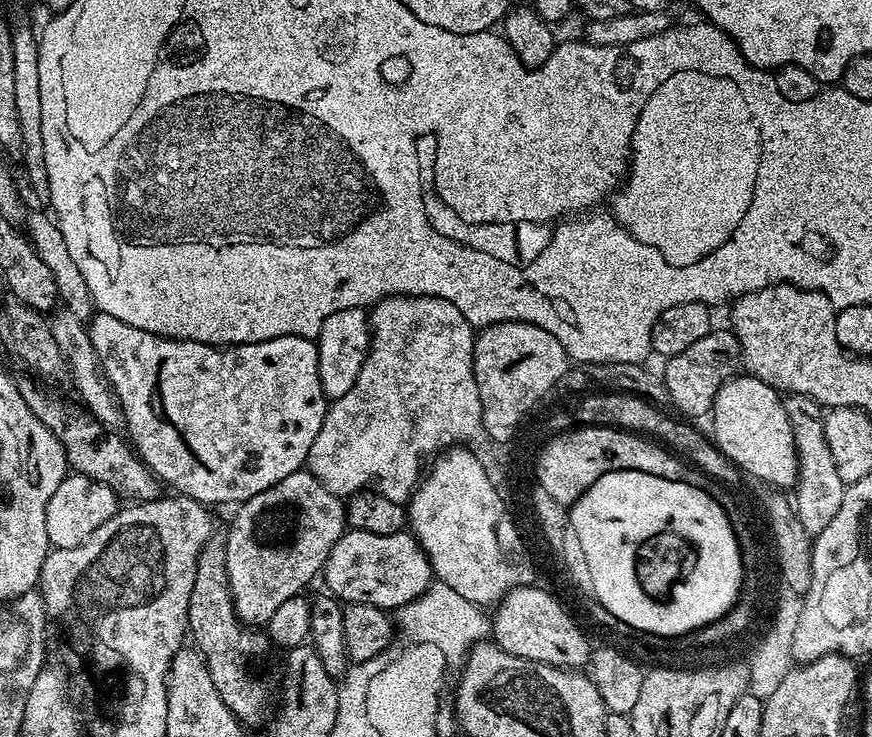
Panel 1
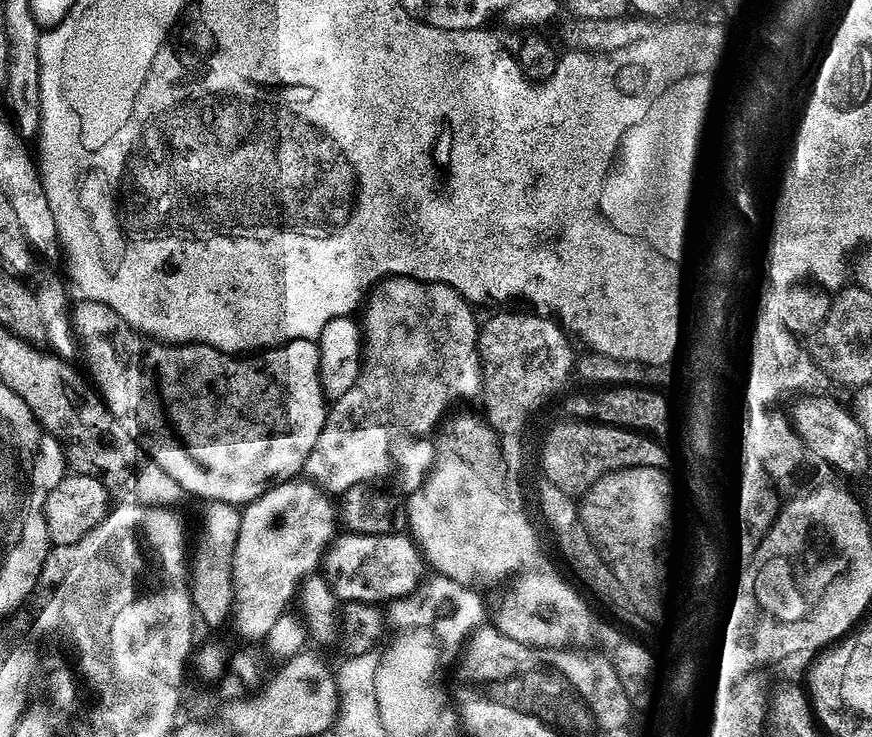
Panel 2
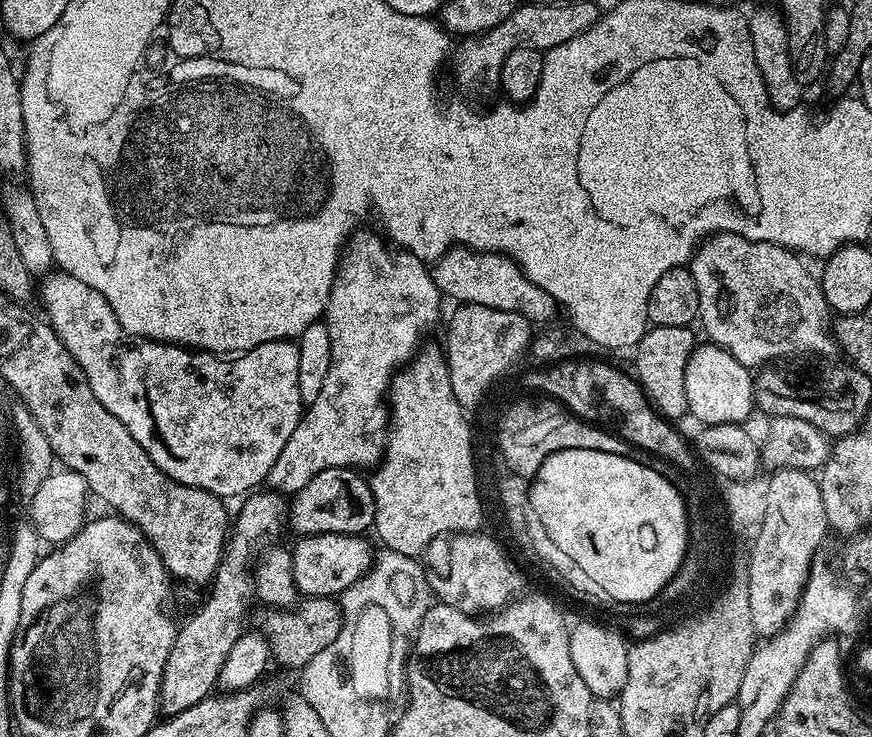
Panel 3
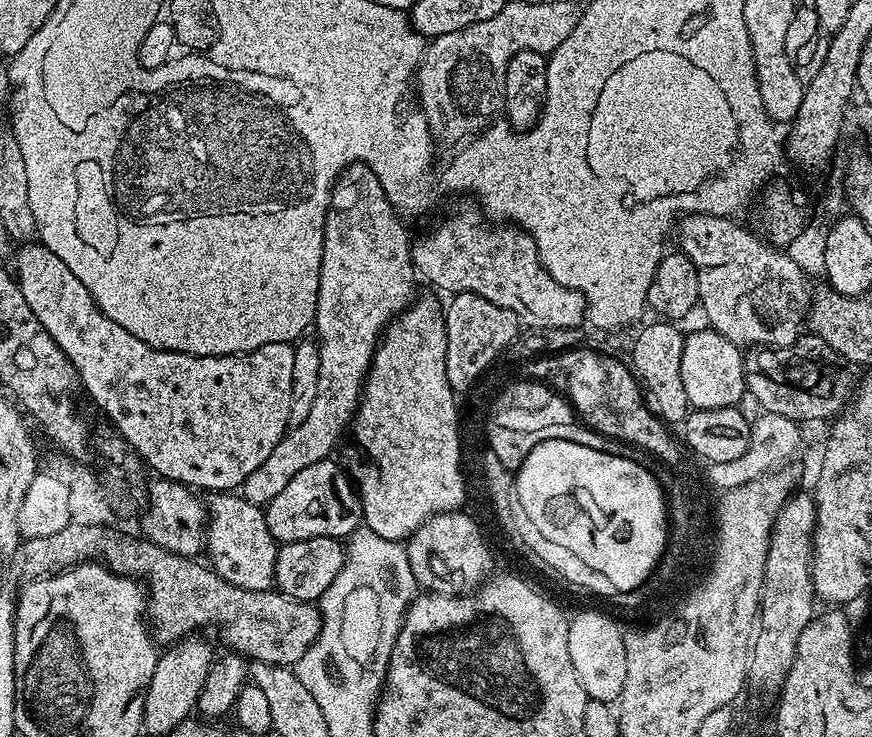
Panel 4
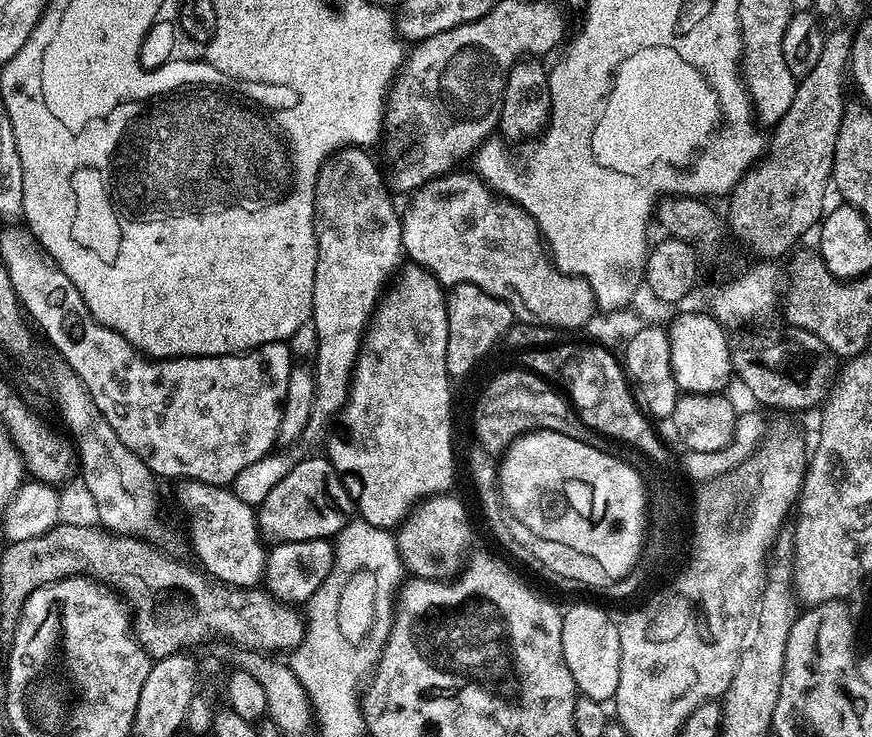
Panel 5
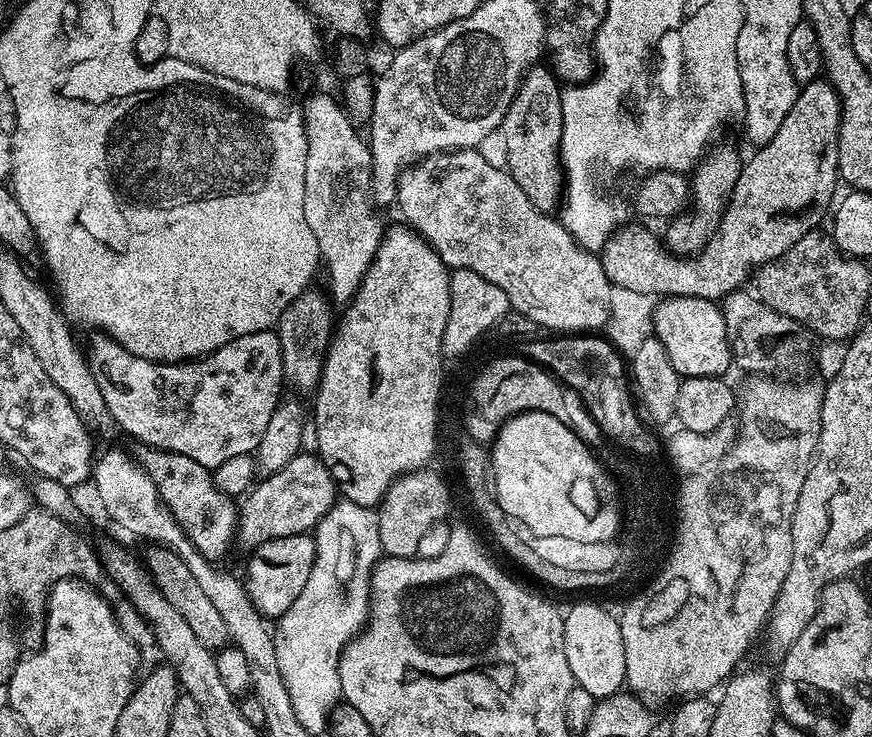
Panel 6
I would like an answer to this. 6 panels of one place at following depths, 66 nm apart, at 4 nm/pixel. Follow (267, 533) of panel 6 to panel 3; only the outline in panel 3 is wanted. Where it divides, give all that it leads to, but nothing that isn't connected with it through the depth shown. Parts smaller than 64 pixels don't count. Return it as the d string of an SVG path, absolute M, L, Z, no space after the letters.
M327 468L299 485L297 494L286 508L286 520L296 534L317 536L327 532L364 534L376 519L376 499L371 483L359 471L350 468Z

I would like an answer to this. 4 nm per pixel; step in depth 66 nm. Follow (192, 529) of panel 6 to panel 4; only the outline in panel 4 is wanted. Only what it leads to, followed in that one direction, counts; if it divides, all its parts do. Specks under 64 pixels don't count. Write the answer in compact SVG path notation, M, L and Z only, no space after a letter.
M216 490L206 500L207 507L207 537L206 555L208 554L210 567L217 576L221 576L228 584L233 584L246 590L269 590L276 583L276 553L278 542L270 534L266 526L264 508L258 504L251 504L243 495L233 494L228 490Z

